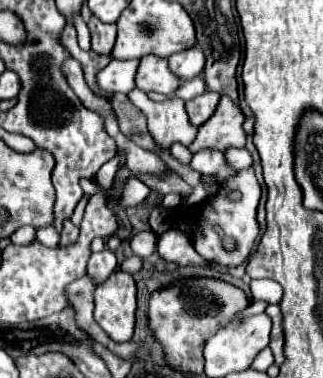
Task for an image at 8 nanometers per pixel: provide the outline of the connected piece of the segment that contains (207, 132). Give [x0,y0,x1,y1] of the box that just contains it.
[189,95,245,153]

